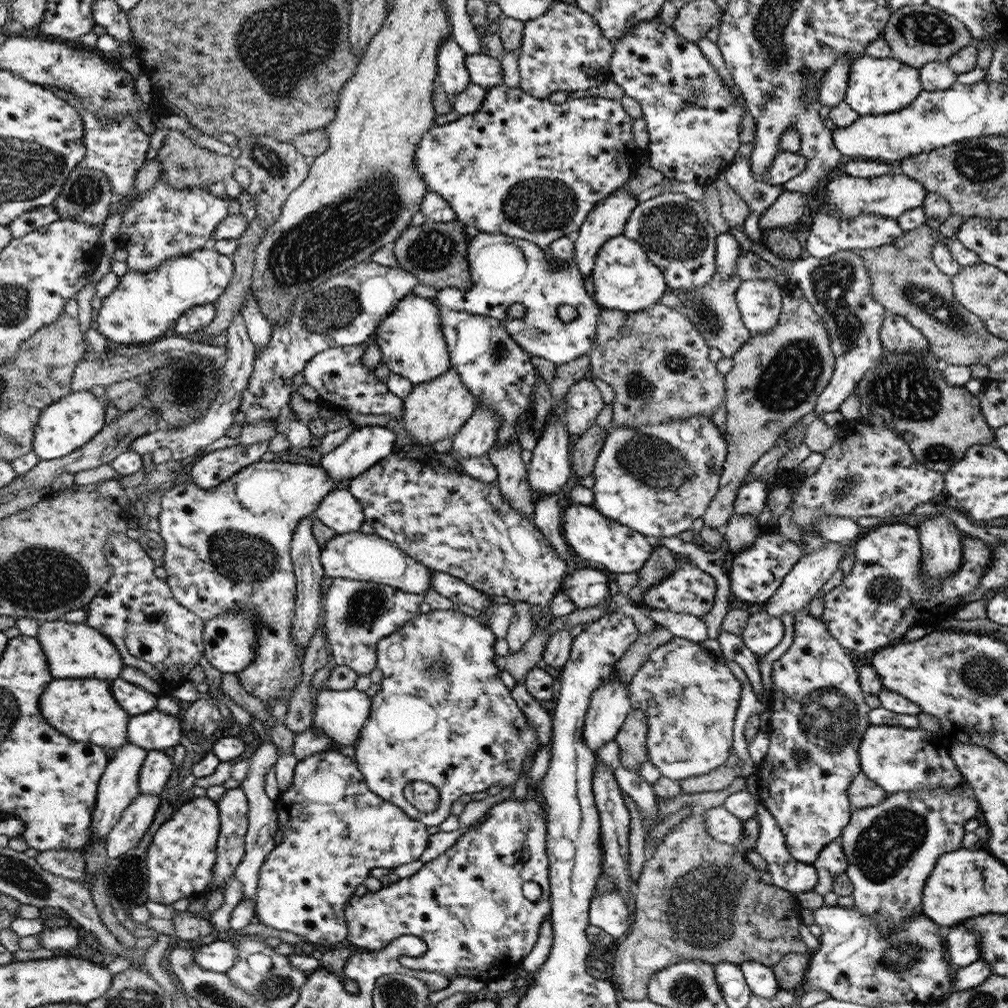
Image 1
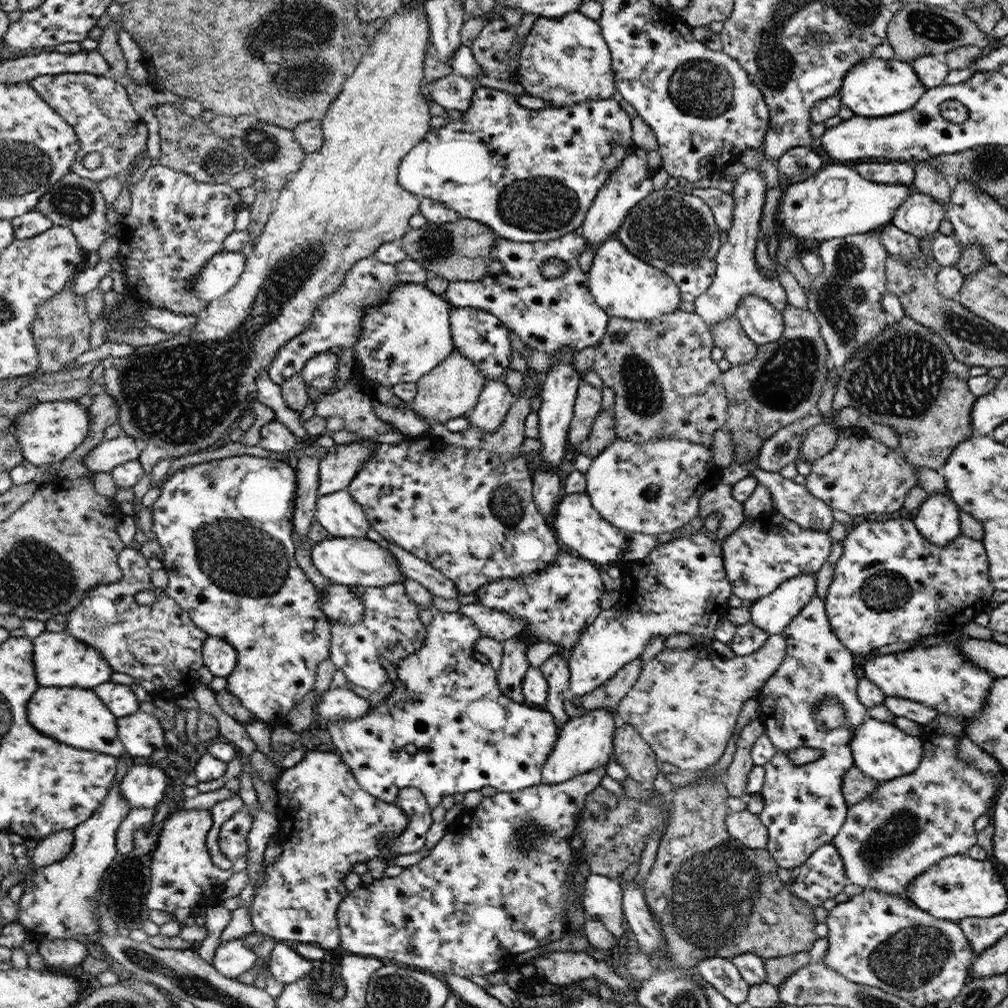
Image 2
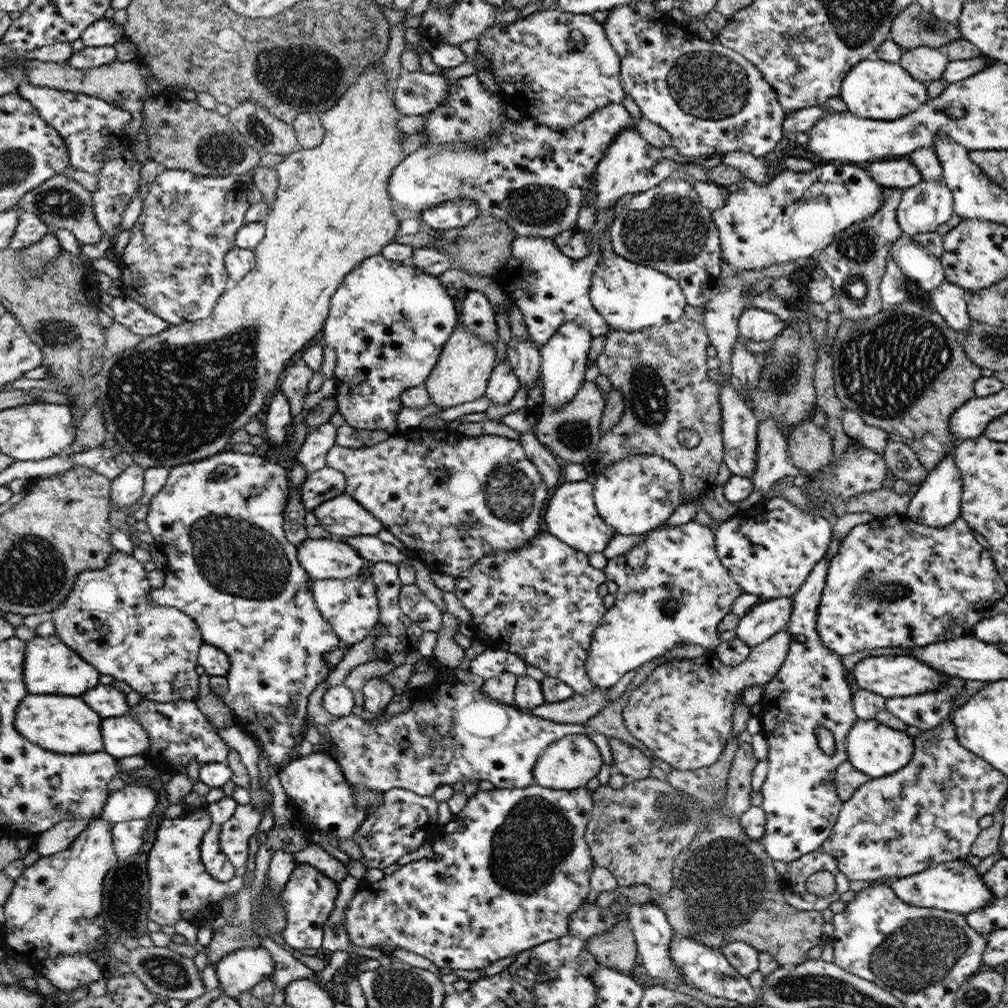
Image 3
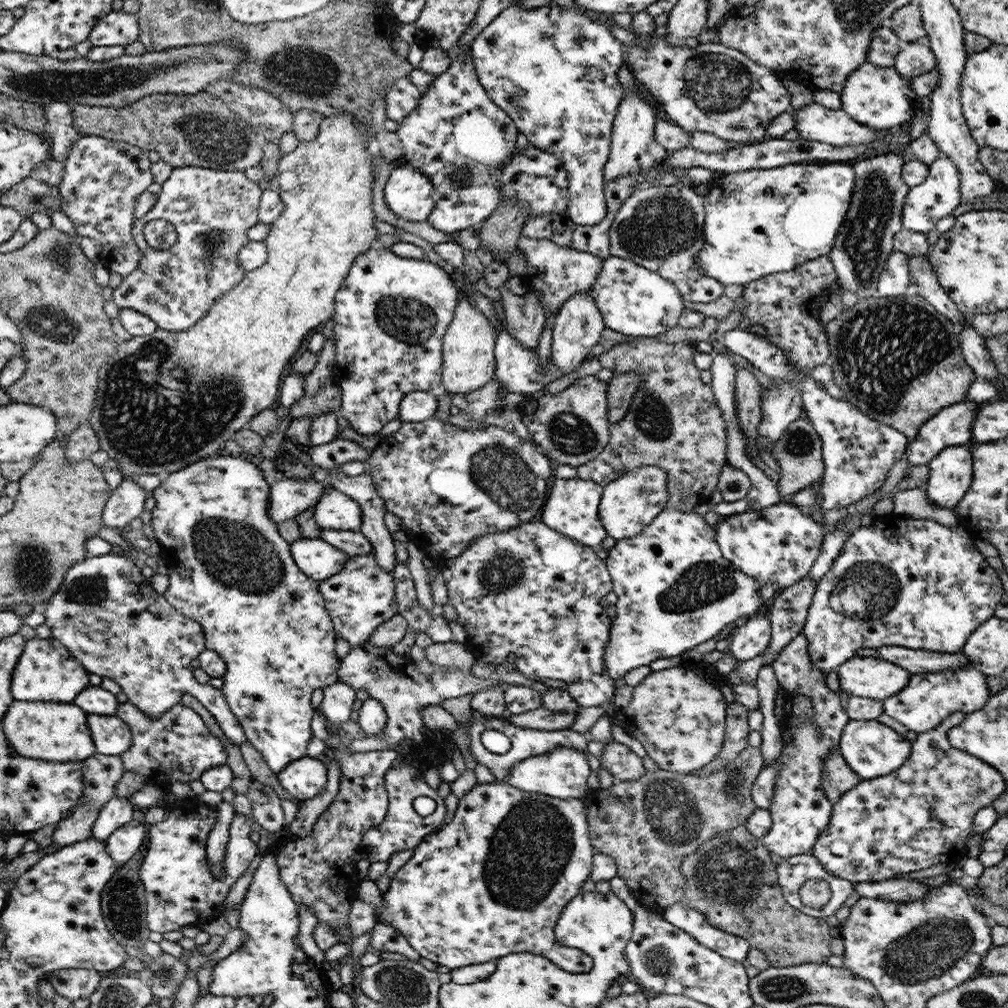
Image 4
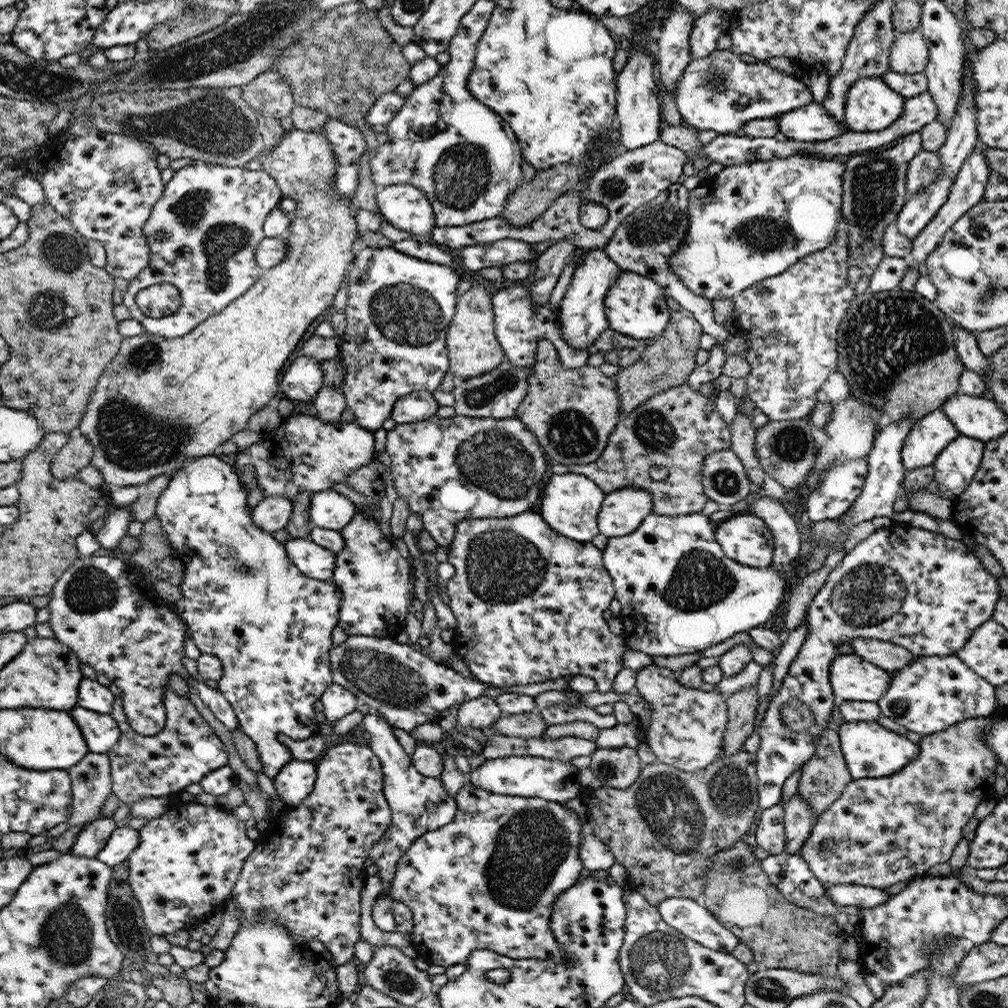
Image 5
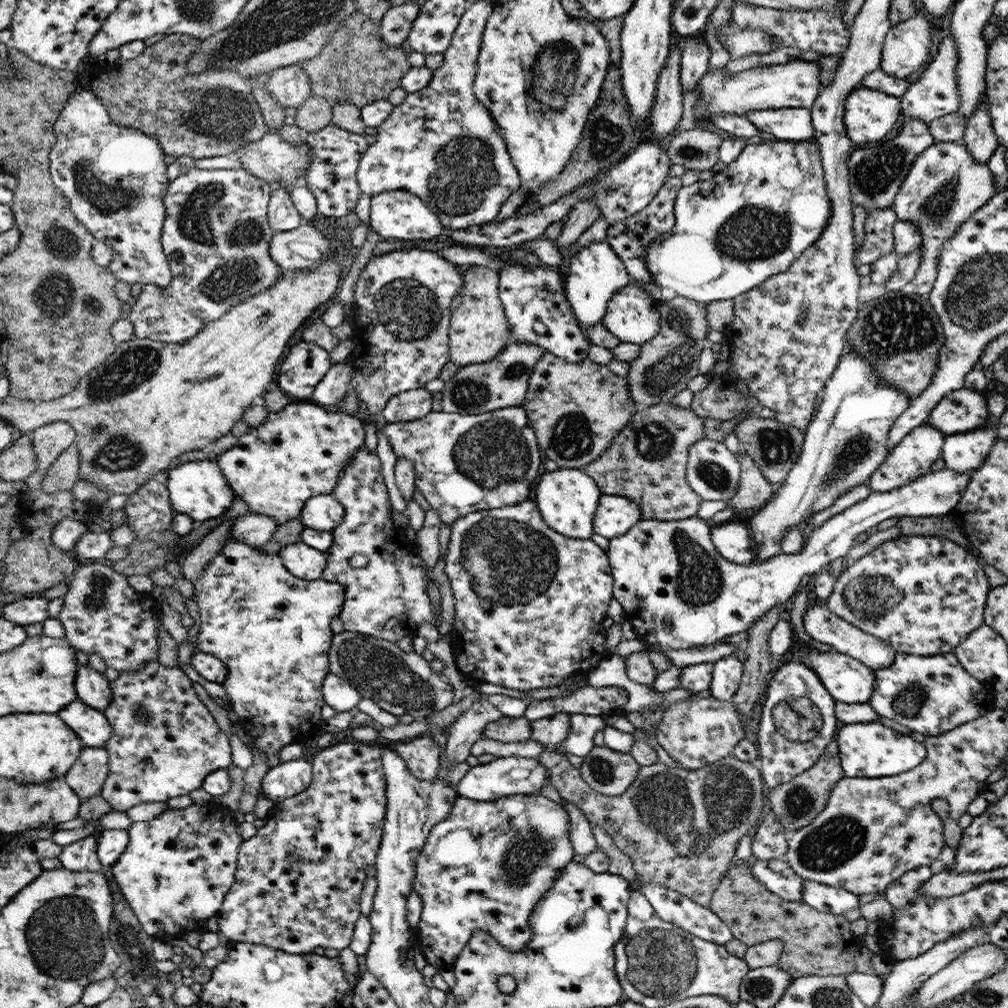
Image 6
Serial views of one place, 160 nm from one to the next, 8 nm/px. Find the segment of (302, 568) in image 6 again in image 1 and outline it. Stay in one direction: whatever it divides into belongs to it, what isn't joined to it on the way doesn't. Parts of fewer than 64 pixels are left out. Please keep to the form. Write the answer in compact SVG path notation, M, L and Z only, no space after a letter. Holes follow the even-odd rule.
M377 533L337 534L321 548L320 562L329 577L349 578L364 582L377 582L414 594L423 594L431 588L431 569L422 562L410 558L394 543L381 538Z

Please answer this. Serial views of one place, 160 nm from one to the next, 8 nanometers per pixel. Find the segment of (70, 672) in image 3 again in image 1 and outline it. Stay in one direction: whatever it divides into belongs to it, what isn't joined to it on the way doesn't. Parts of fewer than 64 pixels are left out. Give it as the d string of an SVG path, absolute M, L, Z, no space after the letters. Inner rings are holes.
M60 619L50 622L43 621L35 637L42 643L44 654L47 655L47 661L50 663L52 678L55 680L60 678L99 678L100 681L112 682L119 677L120 671L125 667L122 654L111 643L111 639L85 623L72 624Z

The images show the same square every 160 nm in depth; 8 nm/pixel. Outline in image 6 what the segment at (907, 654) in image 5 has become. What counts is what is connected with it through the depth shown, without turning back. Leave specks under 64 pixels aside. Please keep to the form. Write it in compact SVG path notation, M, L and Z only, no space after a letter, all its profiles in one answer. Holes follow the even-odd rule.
M816 595L803 614L803 626L810 638L829 644L839 653L847 654L874 670L890 666L893 663L893 658L896 658L897 652L887 642L882 642L879 638L854 626L851 622L846 622L828 610L828 607L822 604L821 597Z

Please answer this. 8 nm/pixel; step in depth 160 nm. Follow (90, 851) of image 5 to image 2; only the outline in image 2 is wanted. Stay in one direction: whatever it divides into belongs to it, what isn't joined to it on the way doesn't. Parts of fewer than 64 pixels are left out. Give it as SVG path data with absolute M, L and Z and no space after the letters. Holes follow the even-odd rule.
M131 761L127 774L119 782L120 792L131 808L155 808L166 794L166 773L156 767L154 763Z

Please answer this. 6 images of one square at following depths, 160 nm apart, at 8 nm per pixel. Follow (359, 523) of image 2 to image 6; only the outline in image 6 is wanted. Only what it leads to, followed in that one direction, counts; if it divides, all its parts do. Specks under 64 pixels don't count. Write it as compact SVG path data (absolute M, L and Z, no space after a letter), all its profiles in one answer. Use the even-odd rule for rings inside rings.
M319 494L306 501L299 519L305 528L331 532L338 528L345 514L346 508L334 494Z

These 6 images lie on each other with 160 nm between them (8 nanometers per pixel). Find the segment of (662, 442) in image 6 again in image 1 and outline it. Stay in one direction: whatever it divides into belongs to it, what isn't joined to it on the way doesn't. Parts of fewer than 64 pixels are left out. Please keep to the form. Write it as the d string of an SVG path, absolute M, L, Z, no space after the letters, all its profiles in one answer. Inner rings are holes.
M657 303L641 312L604 309L596 348L589 354L589 377L608 383L615 392L612 426L640 429L688 417L712 417L725 401L725 375L710 361L709 350L697 326L675 307Z

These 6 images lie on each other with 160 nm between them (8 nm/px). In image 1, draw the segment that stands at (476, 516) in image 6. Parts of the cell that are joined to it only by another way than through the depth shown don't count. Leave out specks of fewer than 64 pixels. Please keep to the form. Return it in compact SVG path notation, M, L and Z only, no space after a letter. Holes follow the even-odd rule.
M578 568L563 577L561 591L582 610L608 599L608 577L600 569Z

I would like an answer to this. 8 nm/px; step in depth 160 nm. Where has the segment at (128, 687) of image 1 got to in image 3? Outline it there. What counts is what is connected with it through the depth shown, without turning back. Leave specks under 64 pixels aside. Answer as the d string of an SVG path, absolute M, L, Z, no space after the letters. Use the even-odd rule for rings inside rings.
M98 685L82 695L84 702L92 707L101 718L121 717L130 714L130 706L126 694L118 691L112 685Z

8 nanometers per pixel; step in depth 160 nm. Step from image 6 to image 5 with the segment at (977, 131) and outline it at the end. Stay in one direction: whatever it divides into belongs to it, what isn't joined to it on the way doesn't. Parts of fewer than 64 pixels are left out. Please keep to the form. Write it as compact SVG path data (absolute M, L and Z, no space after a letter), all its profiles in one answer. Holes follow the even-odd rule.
M980 142L974 150L970 153L970 156L962 163L960 170L957 172L955 181L950 187L950 194L948 200L944 202L944 206L938 210L934 215L934 218L924 227L922 233L920 233L911 242L911 254L906 261L909 263L909 268L920 267L923 268L928 258L928 255L941 244L944 233L972 206L978 205L983 200L983 194L989 179L991 170L987 163L987 156L985 155L984 144Z

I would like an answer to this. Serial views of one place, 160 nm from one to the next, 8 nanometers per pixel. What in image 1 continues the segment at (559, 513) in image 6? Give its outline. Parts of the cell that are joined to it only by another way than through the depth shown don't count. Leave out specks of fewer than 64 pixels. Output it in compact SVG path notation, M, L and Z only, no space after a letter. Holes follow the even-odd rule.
M572 502L565 508L564 524L562 524L564 541L574 549L580 558L588 562L599 562L606 570L620 574L639 571L646 559L652 554L653 546L646 541L640 531L630 526L612 521L593 505Z

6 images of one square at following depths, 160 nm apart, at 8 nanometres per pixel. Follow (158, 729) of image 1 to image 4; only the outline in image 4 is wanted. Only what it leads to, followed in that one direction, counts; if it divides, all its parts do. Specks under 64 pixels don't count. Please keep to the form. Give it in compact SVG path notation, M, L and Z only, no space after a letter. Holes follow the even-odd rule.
M91 714L87 716L88 726L95 741L95 752L106 756L120 756L131 748L130 726L118 715Z

